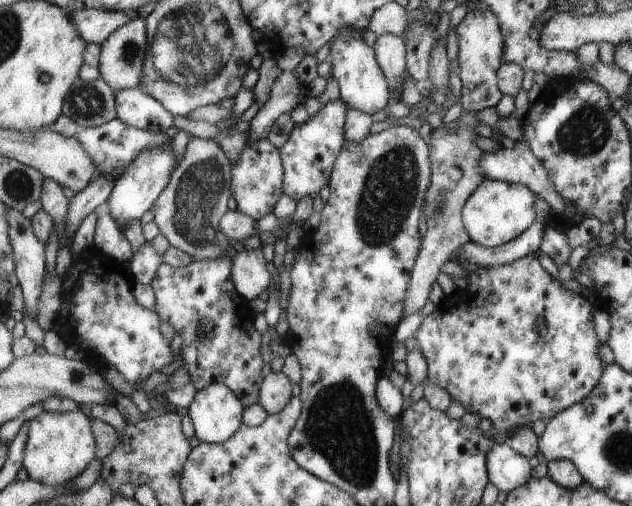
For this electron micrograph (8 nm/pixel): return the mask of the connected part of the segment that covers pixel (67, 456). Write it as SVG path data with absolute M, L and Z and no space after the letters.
M80 410L73 412L48 412L31 419L25 447L25 469L28 477L58 486L76 477L94 457L95 437L90 433L91 421Z

